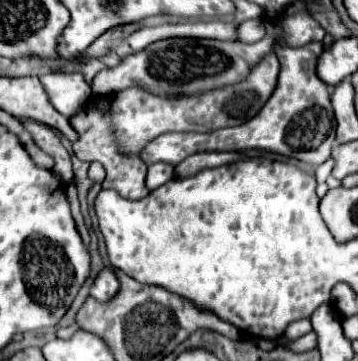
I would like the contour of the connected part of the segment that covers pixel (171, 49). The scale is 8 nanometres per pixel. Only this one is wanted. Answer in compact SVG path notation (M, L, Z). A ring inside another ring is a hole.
M266 19L266 23L268 23L268 33L266 33L266 37L264 39L260 39L258 43L252 43L252 45L246 45L246 43L240 43L240 41L218 41L218 39L180 39L180 37L174 37L174 39L164 39L164 41L156 41L156 43L152 43L152 45L148 45L146 49L142 49L142 51L136 51L136 53L132 53L132 55L126 55L126 57L122 57L120 59L120 63L116 65L116 67L106 67L106 69L102 69L102 71L98 71L96 75L94 75L94 79L92 79L92 91L94 93L98 93L98 95L106 95L106 93L110 93L110 91L118 91L118 89L126 89L126 87L132 87L132 85L138 85L138 87L142 87L142 89L146 89L146 91L150 91L150 93L160 93L160 95L194 95L194 93L204 93L206 89L214 89L214 87L222 87L222 85L232 85L232 83L238 83L238 81L242 81L244 77L248 77L248 73L250 73L250 69L266 55L266 53L270 53L270 49L272 49L272 37L274 35L278 35L278 31L276 31L276 27L274 27L274 23L270 23L268 19Z

